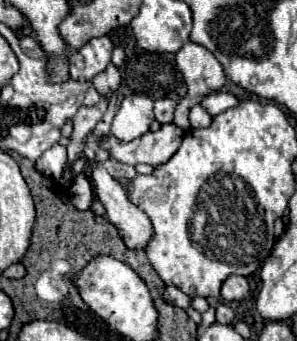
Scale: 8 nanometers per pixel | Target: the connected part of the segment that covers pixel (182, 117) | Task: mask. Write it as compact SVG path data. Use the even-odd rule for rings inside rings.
M196 42L184 44L176 52L176 66L184 76L186 82L186 96L176 104L174 112L174 124L188 130L188 112L192 106L202 102L208 94L218 92L226 78L220 62L214 58L212 52L208 52L204 46Z

